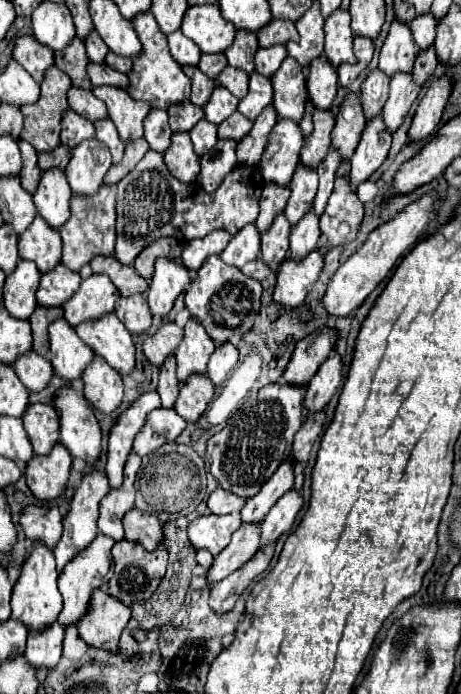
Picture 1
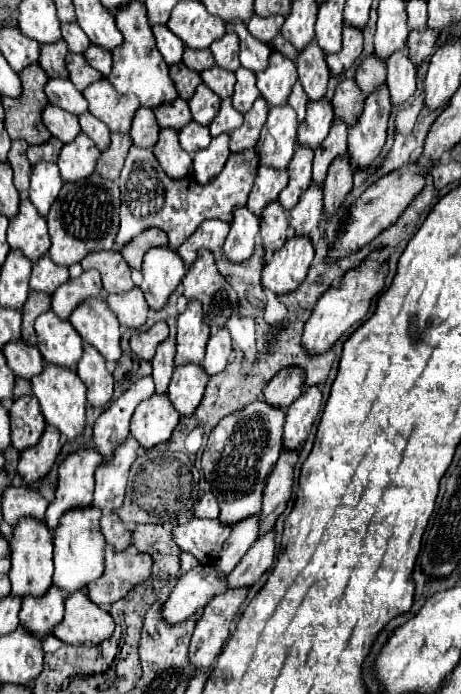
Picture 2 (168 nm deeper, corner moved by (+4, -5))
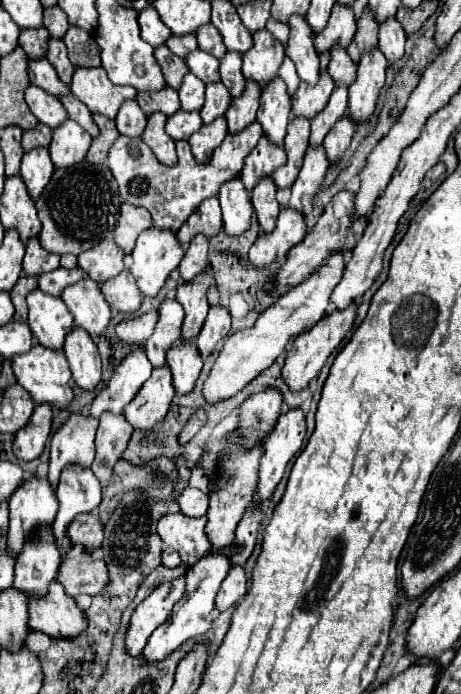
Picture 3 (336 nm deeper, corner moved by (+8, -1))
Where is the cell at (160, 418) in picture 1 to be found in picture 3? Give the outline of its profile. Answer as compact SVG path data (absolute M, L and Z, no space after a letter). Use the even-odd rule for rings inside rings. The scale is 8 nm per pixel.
M169 368L153 370L151 378L143 384L137 396L125 408L125 418L133 428L153 430L169 412L169 404L175 396Z

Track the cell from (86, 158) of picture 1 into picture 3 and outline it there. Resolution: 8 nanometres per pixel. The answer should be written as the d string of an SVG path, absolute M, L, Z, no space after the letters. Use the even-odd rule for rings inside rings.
M67 120L53 130L53 142L49 146L51 160L55 168L69 168L81 162L91 146L93 138L77 126L77 122Z

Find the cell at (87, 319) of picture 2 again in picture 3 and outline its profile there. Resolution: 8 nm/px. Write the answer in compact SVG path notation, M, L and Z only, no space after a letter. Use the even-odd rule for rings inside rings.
M83 278L81 282L67 286L61 298L71 310L75 326L85 328L93 340L99 340L111 320L111 308L105 302L99 284L91 278Z

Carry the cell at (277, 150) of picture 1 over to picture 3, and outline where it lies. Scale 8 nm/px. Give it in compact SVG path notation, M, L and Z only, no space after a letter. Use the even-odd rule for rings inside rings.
M277 76L261 92L261 106L257 110L257 122L263 126L271 144L283 144L291 116L291 98L285 82Z

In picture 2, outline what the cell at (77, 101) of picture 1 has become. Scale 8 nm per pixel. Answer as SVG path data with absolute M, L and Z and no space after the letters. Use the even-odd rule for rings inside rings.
M49 78L49 84L45 84L45 94L51 104L55 104L71 114L87 112L83 94L65 78Z

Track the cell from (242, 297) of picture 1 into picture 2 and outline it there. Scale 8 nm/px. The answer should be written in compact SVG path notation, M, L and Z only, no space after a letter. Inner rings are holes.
M199 250L197 262L193 262L183 278L183 286L185 298L201 300L205 322L211 330L223 328L237 310L237 294L231 284L219 274L211 250Z

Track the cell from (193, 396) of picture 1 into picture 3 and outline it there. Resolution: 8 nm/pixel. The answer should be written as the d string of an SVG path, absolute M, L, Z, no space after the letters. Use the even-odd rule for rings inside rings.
M173 342L167 354L167 364L173 374L173 388L177 394L189 394L199 378L203 360L197 354L195 342Z

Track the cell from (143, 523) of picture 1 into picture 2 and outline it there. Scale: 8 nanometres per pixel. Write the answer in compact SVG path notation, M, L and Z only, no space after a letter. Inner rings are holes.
M105 512L101 516L101 532L105 536L105 542L111 544L117 552L129 548L131 534L123 528L123 522L119 520L119 516L115 512Z

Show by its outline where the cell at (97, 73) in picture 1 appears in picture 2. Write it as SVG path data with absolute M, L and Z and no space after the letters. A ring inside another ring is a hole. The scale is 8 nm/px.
M69 52L67 58L65 58L65 66L67 66L67 70L69 70L69 80L75 84L77 90L85 90L91 82L103 78L97 70L93 70L93 68L85 62L85 58L83 58L81 54Z

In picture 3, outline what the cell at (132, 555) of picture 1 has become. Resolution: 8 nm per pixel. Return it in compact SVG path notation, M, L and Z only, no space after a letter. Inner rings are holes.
M75 544L69 558L63 558L57 578L71 598L81 594L95 596L109 584L109 570L103 558L95 558L85 546Z

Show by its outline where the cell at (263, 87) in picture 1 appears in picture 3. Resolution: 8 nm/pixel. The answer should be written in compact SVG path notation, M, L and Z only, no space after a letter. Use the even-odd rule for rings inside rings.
M227 52L225 58L221 60L221 82L227 86L229 94L233 98L239 98L245 90L245 76L241 72L241 66L243 66L243 60L241 60L241 54L237 52Z

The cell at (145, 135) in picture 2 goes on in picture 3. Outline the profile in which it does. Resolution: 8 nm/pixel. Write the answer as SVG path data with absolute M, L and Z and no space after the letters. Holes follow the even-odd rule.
M129 100L121 106L117 118L115 118L117 130L123 136L131 136L131 138L139 138L147 126L147 116L141 110L141 106L135 100Z

